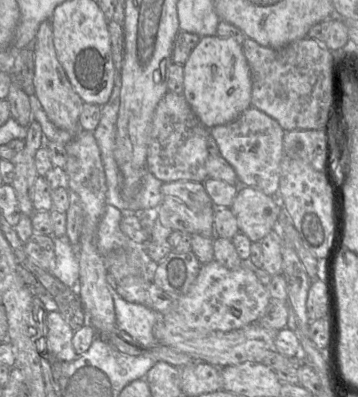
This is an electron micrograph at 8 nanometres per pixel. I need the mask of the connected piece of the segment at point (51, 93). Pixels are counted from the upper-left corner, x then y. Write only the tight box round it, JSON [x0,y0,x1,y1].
[33,21,84,130]

